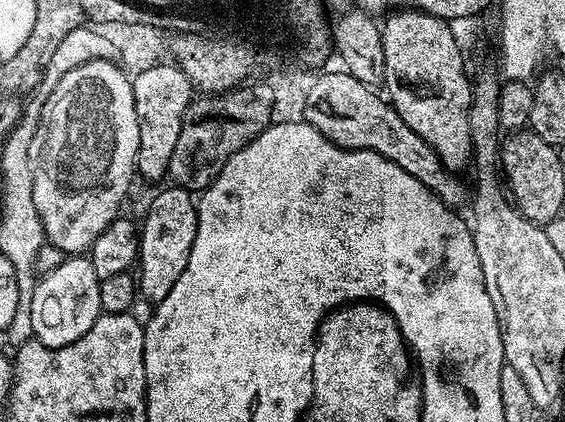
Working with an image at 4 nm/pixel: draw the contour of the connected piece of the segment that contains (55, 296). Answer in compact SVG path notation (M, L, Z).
M71 254L60 260L63 261L56 268L49 269L31 292L30 335L50 348L77 342L77 338L89 331L103 312L100 279L90 259L83 254Z

